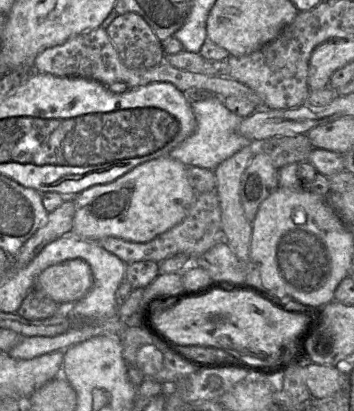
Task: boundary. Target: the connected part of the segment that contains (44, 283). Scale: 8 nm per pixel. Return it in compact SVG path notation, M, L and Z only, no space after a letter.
M71 259L43 270L37 276L34 288L57 303L73 303L84 297L92 284L89 264L81 259Z

